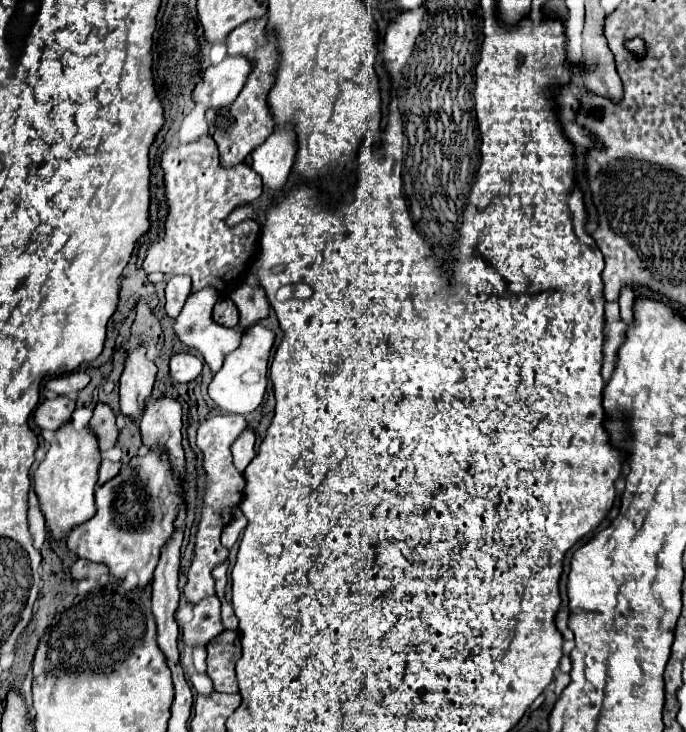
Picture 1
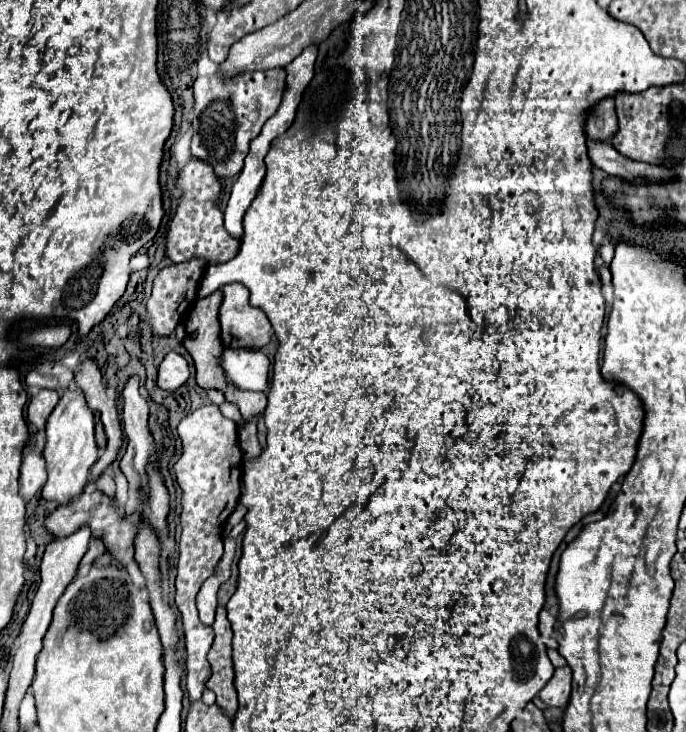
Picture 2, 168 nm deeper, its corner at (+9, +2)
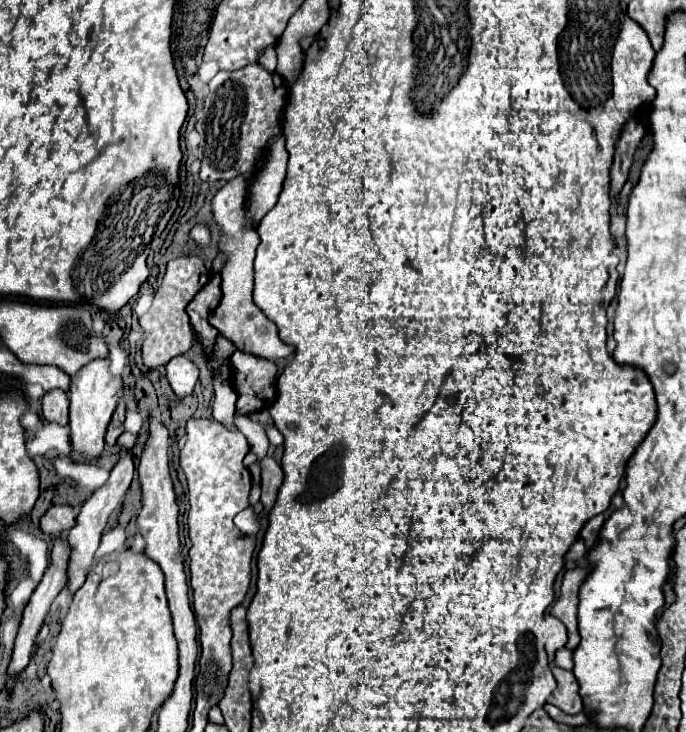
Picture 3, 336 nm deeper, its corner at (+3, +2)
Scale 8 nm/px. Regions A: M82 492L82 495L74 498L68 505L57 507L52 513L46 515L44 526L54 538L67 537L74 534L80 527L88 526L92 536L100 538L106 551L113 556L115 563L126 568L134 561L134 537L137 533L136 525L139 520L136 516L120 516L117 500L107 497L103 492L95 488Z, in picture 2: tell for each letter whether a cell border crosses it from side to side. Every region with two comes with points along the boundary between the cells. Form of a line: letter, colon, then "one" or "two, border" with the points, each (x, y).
A: one

